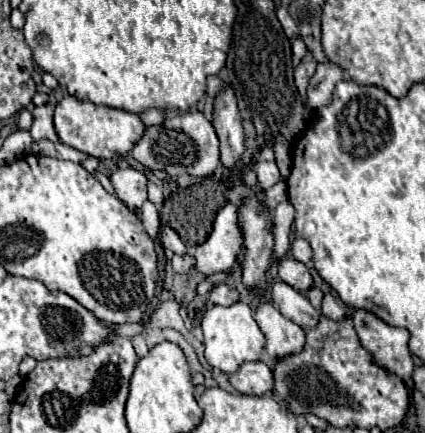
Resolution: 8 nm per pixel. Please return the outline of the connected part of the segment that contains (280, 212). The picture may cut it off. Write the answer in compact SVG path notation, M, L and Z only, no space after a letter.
M282 200L276 208L274 208L274 252L278 258L286 256L290 248L289 234L292 220L294 220L294 206L288 200Z

